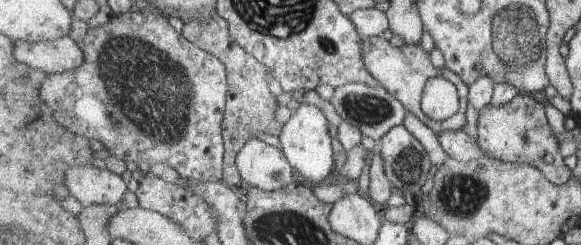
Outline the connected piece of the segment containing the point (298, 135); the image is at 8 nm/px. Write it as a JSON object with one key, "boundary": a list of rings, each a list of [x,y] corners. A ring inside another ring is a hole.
{"boundary":[[[309,103],[299,104],[293,110],[289,121],[284,125],[281,134],[278,136],[284,154],[289,158],[294,169],[304,178],[306,183],[318,185],[328,183],[335,179],[334,172],[334,148],[332,148],[332,136],[328,132],[328,118],[318,106]]]}

